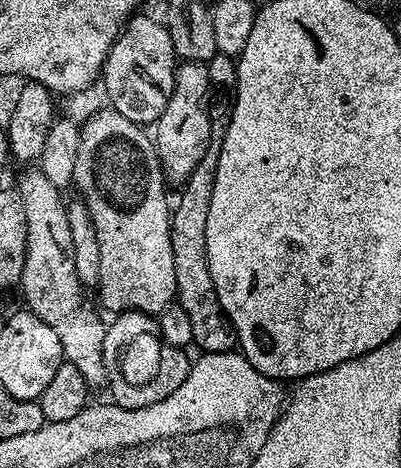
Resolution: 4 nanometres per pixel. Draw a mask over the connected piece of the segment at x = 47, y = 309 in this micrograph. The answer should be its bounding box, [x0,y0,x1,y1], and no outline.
[17,168,107,387]

